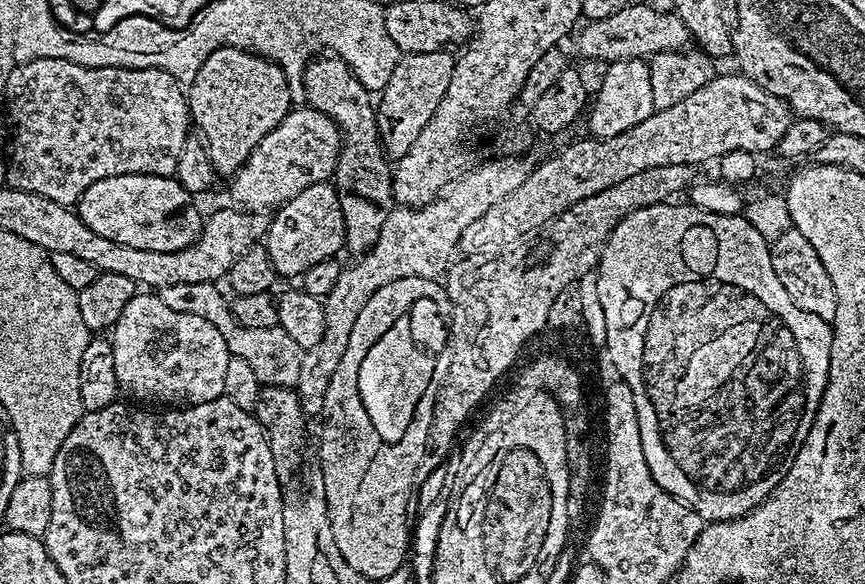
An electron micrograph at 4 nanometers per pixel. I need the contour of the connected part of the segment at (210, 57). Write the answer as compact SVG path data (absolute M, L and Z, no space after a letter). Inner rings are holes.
M217 46L207 53L199 70L191 73L192 85L187 85L188 110L196 124L212 166L217 173L224 174L247 163L252 151L262 142L262 138L271 131L288 113L294 104L294 94L288 89L288 79L275 60L259 55L239 46Z

